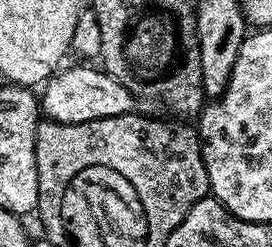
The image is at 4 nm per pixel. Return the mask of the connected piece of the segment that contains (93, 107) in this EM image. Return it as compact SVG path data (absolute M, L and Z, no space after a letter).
M76 63L80 65L72 65L61 68L52 74L43 86L42 92L38 97L38 104L42 110L43 116L50 121L58 123L90 123L94 119L110 119L114 115L126 115L133 112L134 98L130 91L126 91L126 87L122 87L122 83L118 83L118 79L114 79L103 68L96 67L91 69L91 64Z

